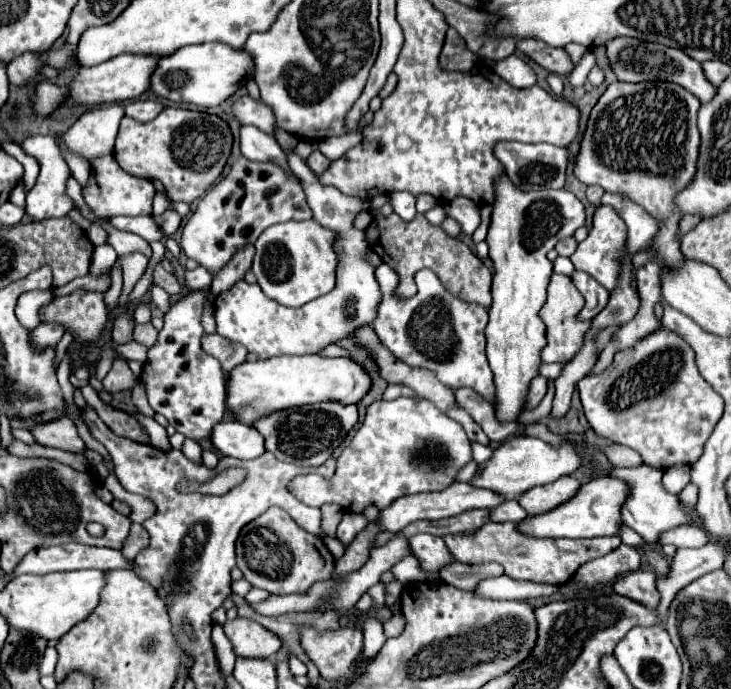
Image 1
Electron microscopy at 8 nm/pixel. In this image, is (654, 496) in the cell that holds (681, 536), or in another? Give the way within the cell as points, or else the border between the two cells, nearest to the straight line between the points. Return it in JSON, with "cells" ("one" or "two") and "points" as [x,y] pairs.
{"cells":"two","points":[[656,547],[660,533],[663,533],[668,529],[673,529],[679,526],[691,526],[694,524]]}

